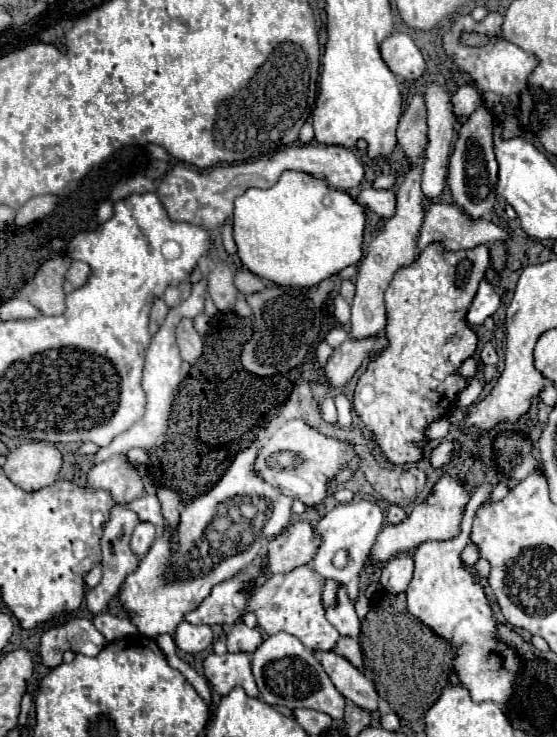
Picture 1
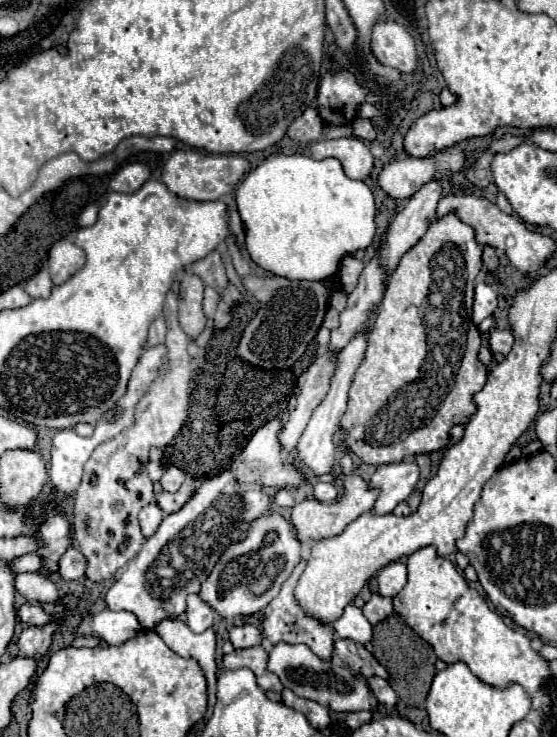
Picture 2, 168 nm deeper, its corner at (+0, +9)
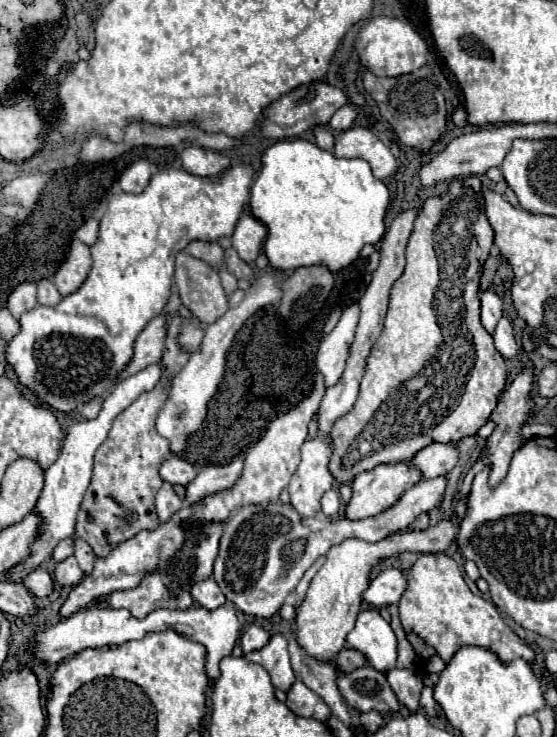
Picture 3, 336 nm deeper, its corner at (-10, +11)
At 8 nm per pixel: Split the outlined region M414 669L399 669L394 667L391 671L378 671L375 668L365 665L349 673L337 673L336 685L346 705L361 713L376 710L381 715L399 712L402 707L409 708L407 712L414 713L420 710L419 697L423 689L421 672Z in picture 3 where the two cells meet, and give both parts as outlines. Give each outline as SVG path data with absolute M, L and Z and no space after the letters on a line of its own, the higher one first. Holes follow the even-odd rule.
M365 665L349 673L337 673L336 685L346 705L361 713L376 710L381 715L399 712L397 696L384 671Z
M394 667L391 671L386 671L387 681L397 696L401 707L409 708L407 712L414 713L420 710L419 697L423 689L421 672L414 669L399 669Z

